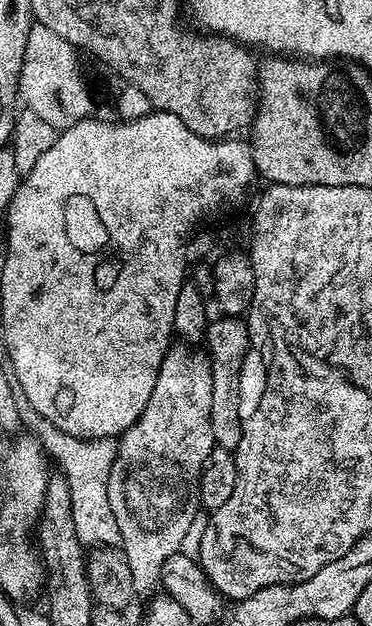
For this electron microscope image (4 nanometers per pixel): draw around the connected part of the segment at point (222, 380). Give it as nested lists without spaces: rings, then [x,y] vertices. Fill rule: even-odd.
[[[219,316],[219,319],[208,321],[205,342],[215,346],[209,350],[211,371],[213,372],[213,409],[209,415],[213,424],[213,440],[216,447],[232,452],[241,444],[245,410],[239,405],[243,402],[243,357],[247,354],[247,345],[253,342],[247,332],[246,321],[239,316]]]

